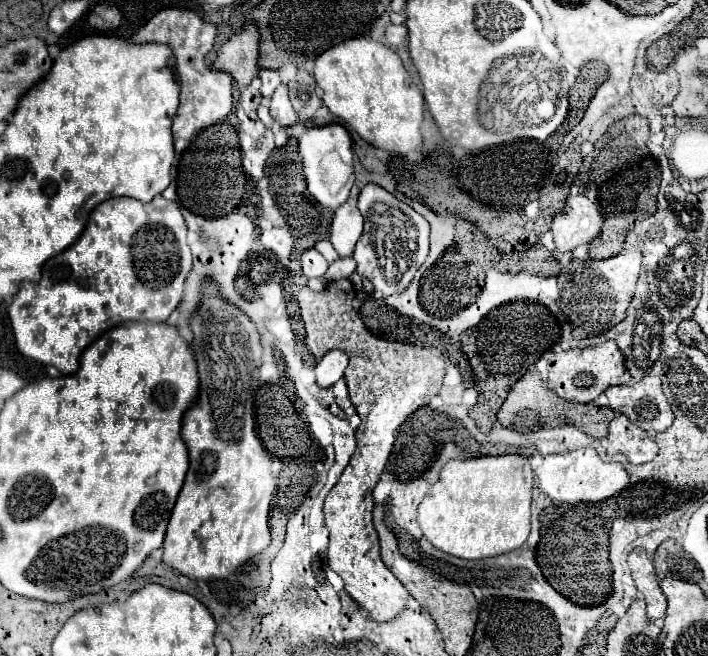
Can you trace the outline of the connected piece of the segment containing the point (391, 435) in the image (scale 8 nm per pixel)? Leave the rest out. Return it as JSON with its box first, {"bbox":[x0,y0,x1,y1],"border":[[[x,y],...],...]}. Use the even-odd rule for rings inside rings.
{"bbox":[296,280,446,622],"border":[[[350,280],[330,282],[320,294],[304,288],[298,292],[296,300],[302,310],[306,342],[312,354],[324,356],[326,352],[338,348],[350,358],[344,380],[350,390],[350,400],[362,418],[362,424],[356,430],[356,452],[338,484],[326,496],[324,504],[326,526],[330,530],[330,544],[326,552],[328,566],[344,580],[344,590],[358,606],[362,606],[376,622],[388,622],[406,608],[408,590],[380,558],[378,534],[372,526],[372,490],[386,468],[400,424],[440,392],[446,360],[436,348],[390,342],[366,330],[362,318],[352,308],[354,288]]]}

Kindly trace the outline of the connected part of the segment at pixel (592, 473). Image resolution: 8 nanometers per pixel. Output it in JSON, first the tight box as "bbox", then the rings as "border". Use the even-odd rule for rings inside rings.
{"bbox":[540,446,630,504],"border":[[[588,446],[588,448],[580,448],[574,452],[566,452],[566,454],[554,454],[554,478],[542,478],[540,490],[554,502],[566,502],[566,504],[592,502],[594,504],[614,494],[620,494],[628,484],[630,484],[630,476],[620,462],[604,462],[596,454],[596,450]],[[568,454],[584,454],[584,464],[572,464],[572,460],[568,460]],[[606,476],[608,480],[612,476],[614,486],[606,486]]]}

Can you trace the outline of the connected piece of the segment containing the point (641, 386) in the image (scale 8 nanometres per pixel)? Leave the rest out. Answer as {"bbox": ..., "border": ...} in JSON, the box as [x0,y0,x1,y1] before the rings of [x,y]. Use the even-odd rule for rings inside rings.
{"bbox":[606,376,674,432],"border":[[[644,376],[638,382],[606,390],[610,408],[628,416],[646,432],[664,432],[674,422],[674,412],[662,392],[658,376]]]}

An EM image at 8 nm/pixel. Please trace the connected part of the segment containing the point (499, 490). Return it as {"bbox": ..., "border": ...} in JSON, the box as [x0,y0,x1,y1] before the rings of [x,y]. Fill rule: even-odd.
{"bbox":[418,454,532,560],"border":[[[518,454],[450,460],[418,508],[420,528],[438,550],[456,558],[480,560],[512,552],[530,534],[532,482],[530,464]]]}

